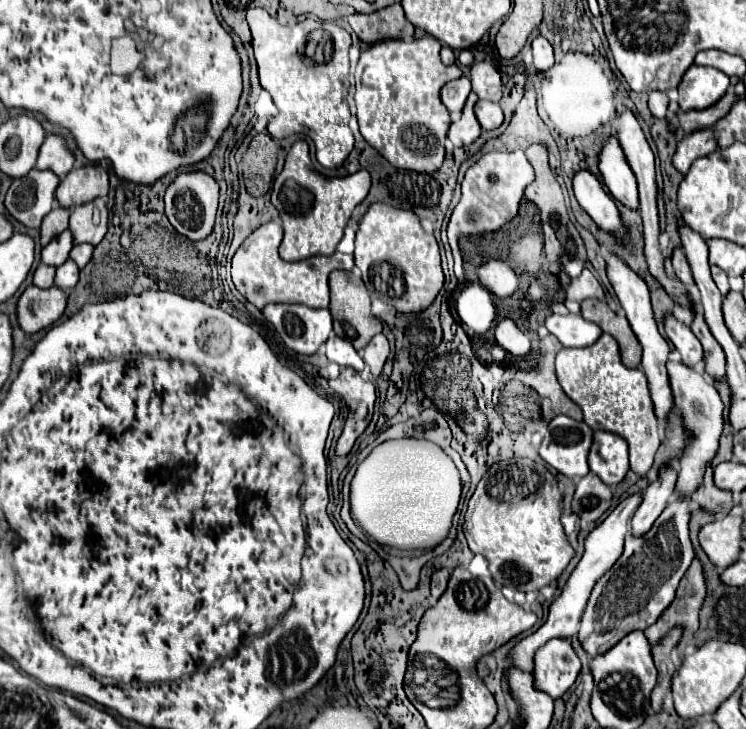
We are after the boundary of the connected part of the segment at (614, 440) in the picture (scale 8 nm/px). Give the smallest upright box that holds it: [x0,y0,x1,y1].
[588,431,628,485]

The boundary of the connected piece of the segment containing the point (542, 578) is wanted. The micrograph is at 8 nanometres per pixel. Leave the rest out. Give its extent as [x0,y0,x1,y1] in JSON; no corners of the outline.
[464,459,574,593]

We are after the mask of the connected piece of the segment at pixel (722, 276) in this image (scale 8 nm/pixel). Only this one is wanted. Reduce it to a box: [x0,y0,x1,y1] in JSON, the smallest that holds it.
[712,265,730,295]

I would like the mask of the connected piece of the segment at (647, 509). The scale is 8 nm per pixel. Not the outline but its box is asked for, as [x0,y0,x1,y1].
[630,467,676,537]

